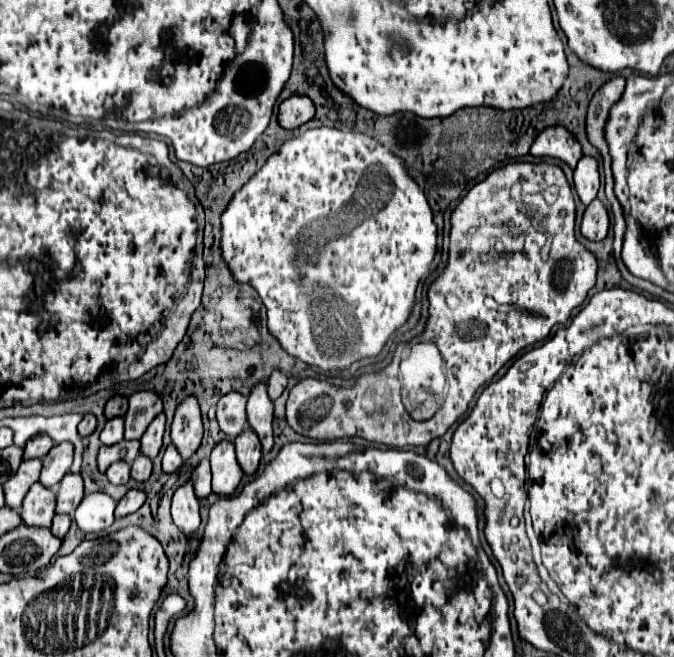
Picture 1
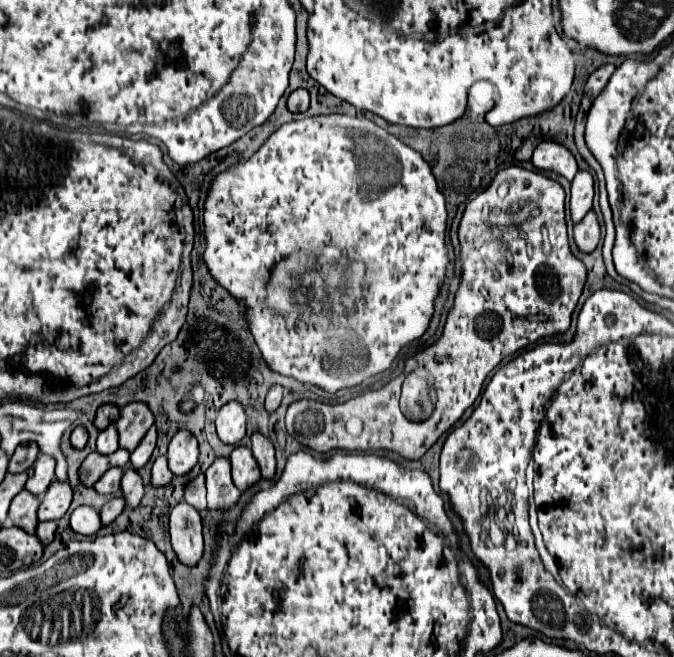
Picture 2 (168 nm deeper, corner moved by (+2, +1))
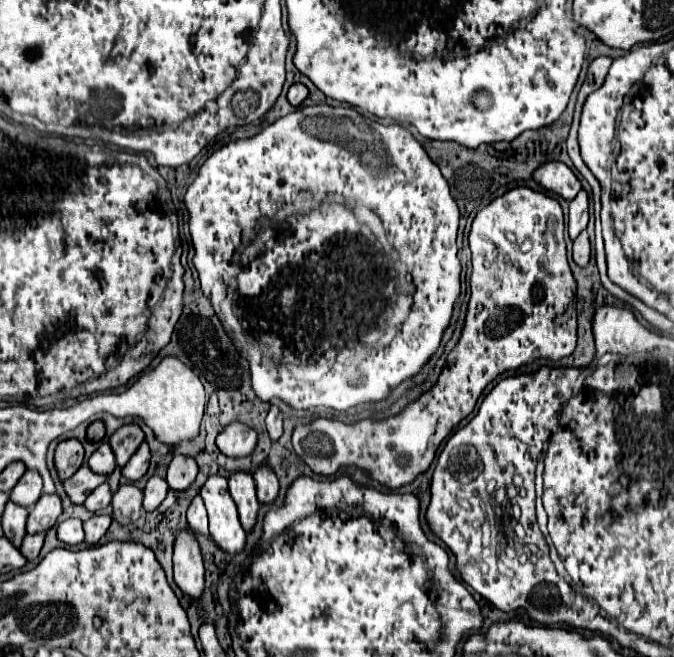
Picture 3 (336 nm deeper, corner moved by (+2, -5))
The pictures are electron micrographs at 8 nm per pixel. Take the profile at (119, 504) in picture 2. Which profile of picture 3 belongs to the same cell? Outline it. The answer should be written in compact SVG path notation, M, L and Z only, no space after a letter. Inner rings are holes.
M96 514L90 520L86 520L84 522L86 542L88 544L96 544L106 534L106 530L110 528L110 522L112 522L112 516L106 516L106 514Z

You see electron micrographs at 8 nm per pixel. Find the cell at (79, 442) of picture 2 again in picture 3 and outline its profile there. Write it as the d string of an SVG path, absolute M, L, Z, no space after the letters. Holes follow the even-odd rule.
M76 438L62 440L58 444L58 448L56 448L54 460L56 460L56 468L58 468L60 480L70 478L84 462L84 448L82 448L80 440L76 440Z

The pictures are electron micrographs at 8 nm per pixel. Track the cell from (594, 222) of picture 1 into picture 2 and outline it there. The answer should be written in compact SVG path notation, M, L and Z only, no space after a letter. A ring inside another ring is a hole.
M588 212L588 216L584 216L584 220L574 226L574 242L580 248L580 252L590 254L596 248L598 240L600 240L600 224L596 220L596 214Z

